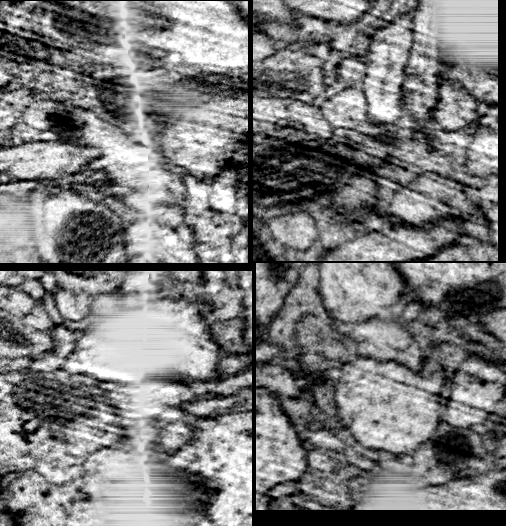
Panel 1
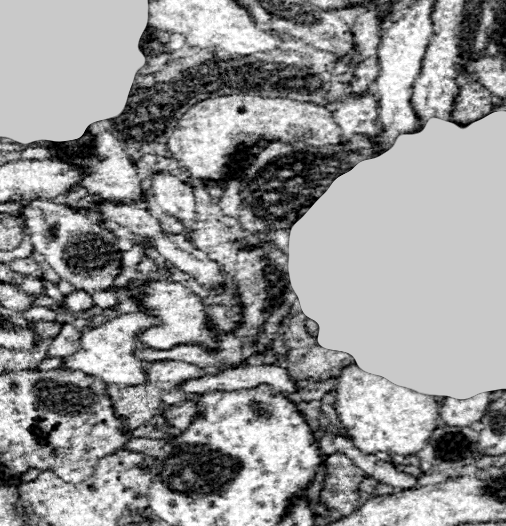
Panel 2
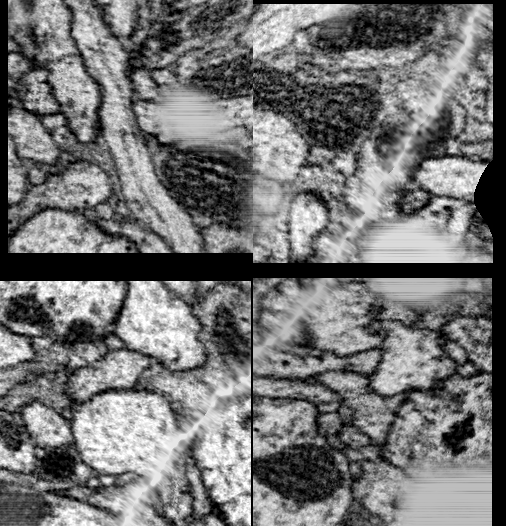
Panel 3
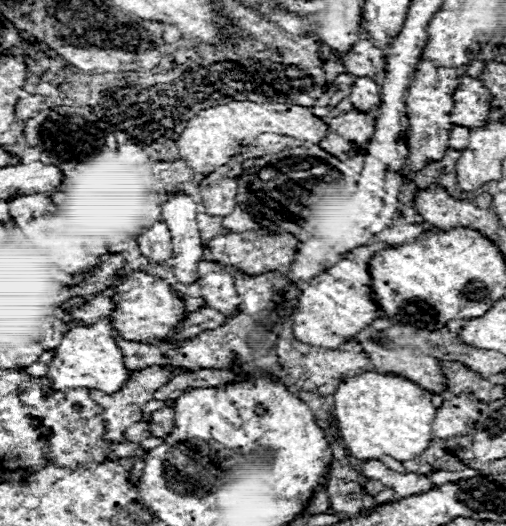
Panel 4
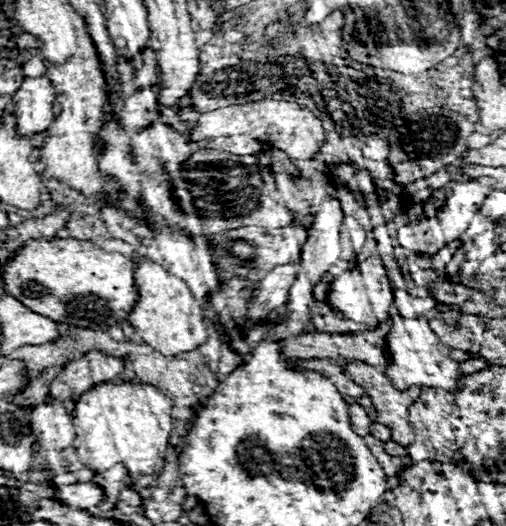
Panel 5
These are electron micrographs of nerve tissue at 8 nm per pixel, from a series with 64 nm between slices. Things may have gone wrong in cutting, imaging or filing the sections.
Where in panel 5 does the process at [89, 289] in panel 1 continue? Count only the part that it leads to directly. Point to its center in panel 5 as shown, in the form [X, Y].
[428, 237]

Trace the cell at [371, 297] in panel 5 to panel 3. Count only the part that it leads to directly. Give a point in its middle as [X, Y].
[337, 324]

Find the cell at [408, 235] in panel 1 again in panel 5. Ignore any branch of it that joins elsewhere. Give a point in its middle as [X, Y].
[166, 316]

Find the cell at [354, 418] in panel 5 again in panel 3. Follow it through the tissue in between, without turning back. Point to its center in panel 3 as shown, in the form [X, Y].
[329, 424]

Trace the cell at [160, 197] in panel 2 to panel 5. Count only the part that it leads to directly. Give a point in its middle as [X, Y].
[281, 459]

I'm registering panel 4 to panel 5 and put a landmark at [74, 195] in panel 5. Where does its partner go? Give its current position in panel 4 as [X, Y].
[419, 183]

